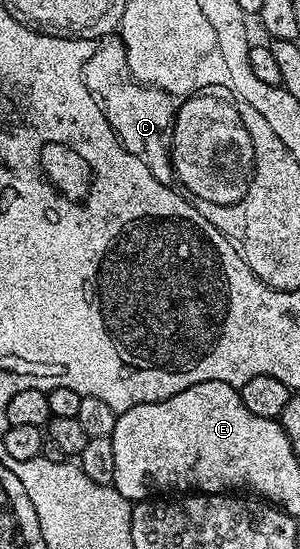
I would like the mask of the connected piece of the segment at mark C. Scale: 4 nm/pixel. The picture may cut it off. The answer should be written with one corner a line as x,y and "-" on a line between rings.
110,36
94,49
91,60
83,68
83,82
87,84
87,92
99,104
100,110
105,111
105,123
111,124
114,135
120,140
123,149
132,157
143,160
147,168
151,168
151,176
159,180
164,186
173,186
175,175
173,172
173,156
171,147
174,143
173,128
179,122
179,102
174,95
163,92
154,86
144,86
138,82
129,71
127,52
120,37

